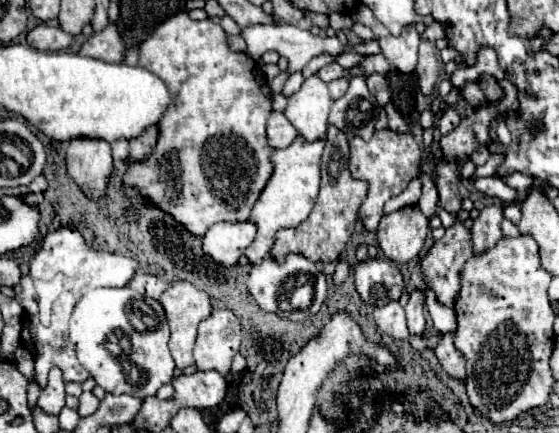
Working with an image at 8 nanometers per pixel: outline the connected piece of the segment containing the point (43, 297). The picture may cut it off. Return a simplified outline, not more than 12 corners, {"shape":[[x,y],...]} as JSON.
{"shape":[[76,228],[46,234],[16,300],[20,344],[44,388],[52,366],[82,384],[68,340],[88,288],[122,288],[138,262],[92,250]]}

